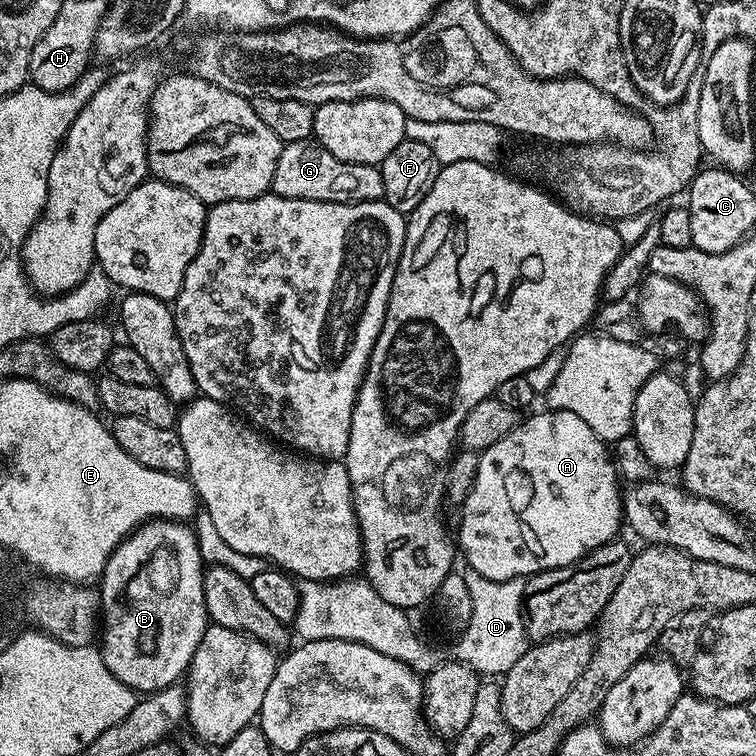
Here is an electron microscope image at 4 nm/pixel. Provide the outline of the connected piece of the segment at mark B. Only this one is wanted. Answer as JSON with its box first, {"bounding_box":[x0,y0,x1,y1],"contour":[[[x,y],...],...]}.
{"bounding_box":[98,520,210,694],"contour":[[[149,520],[116,547],[104,567],[98,588],[102,609],[102,639],[98,651],[110,674],[137,694],[151,694],[173,687],[179,681],[176,679],[187,673],[194,650],[198,650],[198,642],[202,642],[202,634],[210,623],[204,597],[206,561],[200,554],[200,541],[195,531],[188,527],[179,520]]]}

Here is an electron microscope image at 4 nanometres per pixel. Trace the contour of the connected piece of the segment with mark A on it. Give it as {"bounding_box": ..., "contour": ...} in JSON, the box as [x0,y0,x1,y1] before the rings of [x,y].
{"bounding_box":[458,411,622,578],"contour":[[[543,411],[529,420],[521,419],[520,425],[510,430],[506,438],[498,438],[494,446],[479,453],[474,484],[459,509],[458,548],[462,560],[485,578],[527,578],[551,568],[570,566],[598,546],[617,539],[616,531],[622,528],[621,481],[605,442],[578,415]]]}

